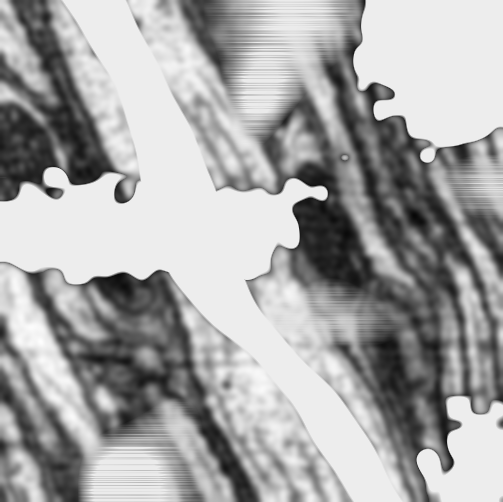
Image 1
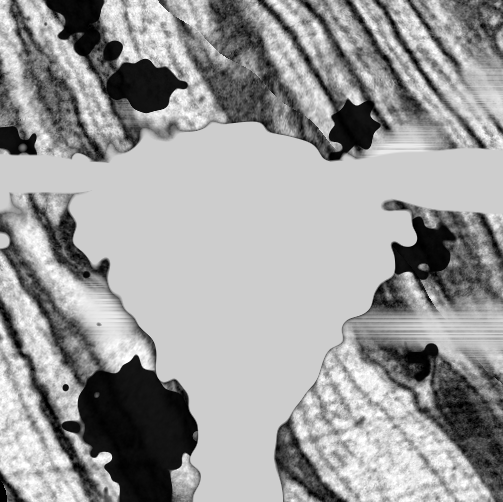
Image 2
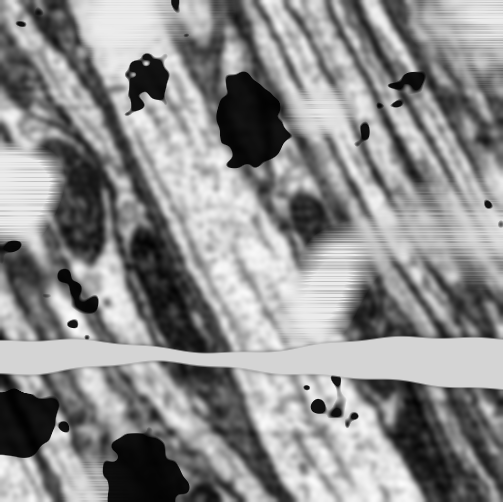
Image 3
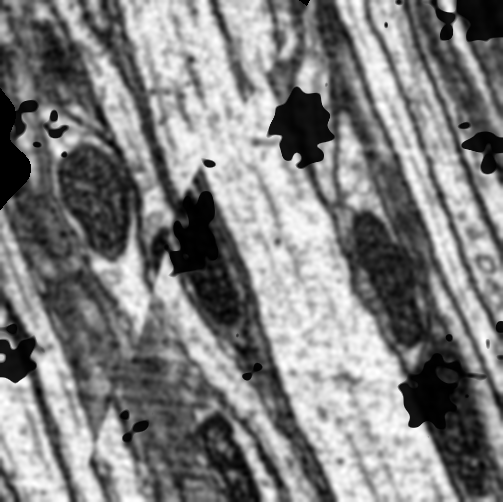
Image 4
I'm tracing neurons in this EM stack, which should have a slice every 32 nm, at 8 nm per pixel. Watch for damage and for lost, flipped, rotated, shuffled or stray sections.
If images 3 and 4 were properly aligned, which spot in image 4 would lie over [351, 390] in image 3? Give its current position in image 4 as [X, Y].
[376, 338]

